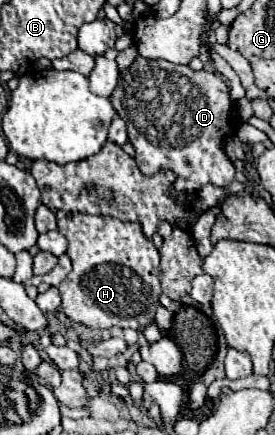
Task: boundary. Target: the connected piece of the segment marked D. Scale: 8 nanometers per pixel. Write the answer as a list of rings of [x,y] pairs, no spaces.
[[[137,56],[135,62],[133,62],[127,70],[121,72],[121,82],[119,82],[119,86],[115,88],[115,92],[111,94],[111,104],[113,104],[113,108],[117,110],[117,114],[119,114],[119,116],[125,120],[125,124],[127,124],[129,140],[131,140],[131,144],[135,146],[135,152],[137,152],[135,160],[137,160],[137,166],[139,166],[141,174],[143,174],[143,176],[155,176],[155,174],[161,172],[161,170],[171,170],[171,172],[177,174],[177,180],[171,184],[173,196],[197,194],[205,184],[213,184],[213,186],[219,186],[219,188],[227,188],[227,186],[235,180],[235,166],[233,166],[233,162],[227,158],[227,154],[223,152],[223,142],[225,142],[225,138],[235,132],[235,128],[233,128],[233,100],[231,100],[231,96],[229,96],[229,86],[225,84],[225,80],[223,80],[221,74],[217,74],[217,72],[205,72],[205,70],[195,72],[195,70],[191,70],[189,66],[169,64],[167,60],[147,60],[147,58],[143,58],[143,56]]]

